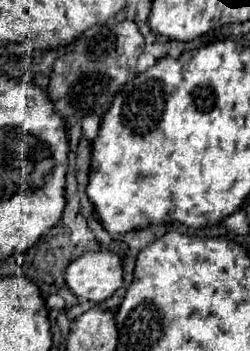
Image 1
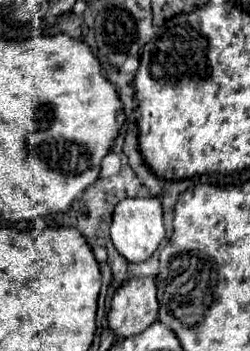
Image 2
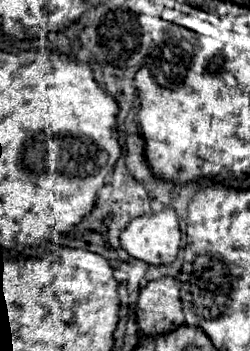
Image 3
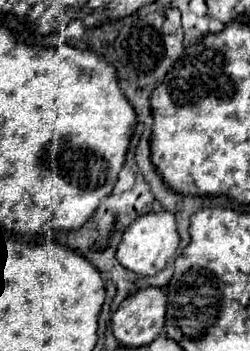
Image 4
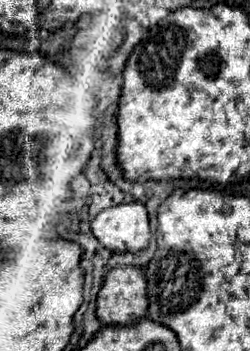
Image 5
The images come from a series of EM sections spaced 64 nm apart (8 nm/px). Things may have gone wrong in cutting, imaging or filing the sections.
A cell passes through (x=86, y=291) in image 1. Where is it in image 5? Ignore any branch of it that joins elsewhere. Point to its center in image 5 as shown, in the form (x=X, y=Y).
(x=123, y=229)

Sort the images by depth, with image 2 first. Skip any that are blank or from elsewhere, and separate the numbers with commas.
2, 4, 3, 5, 1

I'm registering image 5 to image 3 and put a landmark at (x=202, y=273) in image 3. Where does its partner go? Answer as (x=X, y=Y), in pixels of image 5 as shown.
(x=175, y=267)

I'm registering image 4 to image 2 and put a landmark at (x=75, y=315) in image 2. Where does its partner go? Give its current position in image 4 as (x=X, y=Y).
(x=78, y=324)

